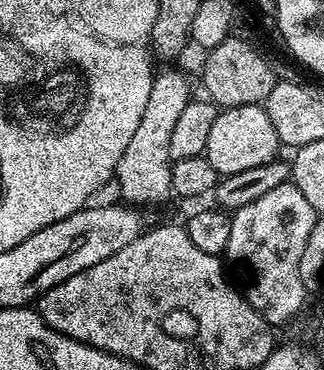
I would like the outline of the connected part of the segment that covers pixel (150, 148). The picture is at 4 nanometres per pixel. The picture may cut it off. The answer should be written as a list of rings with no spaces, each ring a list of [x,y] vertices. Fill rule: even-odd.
[[[176,70],[160,71],[152,79],[150,100],[146,100],[146,112],[142,112],[142,120],[138,120],[138,129],[130,136],[130,144],[126,144],[126,152],[122,152],[122,160],[116,165],[114,182],[120,185],[120,194],[125,203],[160,202],[171,195],[170,172],[172,157],[170,156],[171,133],[175,122],[182,116],[186,104],[192,100],[187,78]]]

